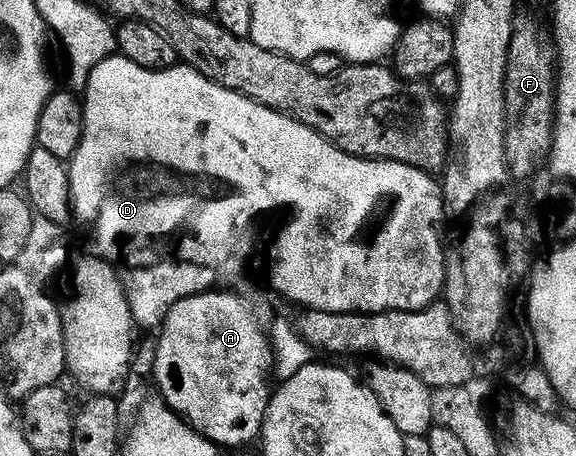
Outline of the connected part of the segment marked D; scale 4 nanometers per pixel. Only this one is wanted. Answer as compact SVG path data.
M113 55L106 57L102 62L96 63L92 67L90 74L87 77L84 96L82 102L82 133L78 137L78 143L74 147L73 153L68 158L68 168L66 170L67 186L70 188L70 207L72 210L73 220L79 221L82 225L87 225L90 228L90 237L94 240L93 248L96 250L97 256L105 257L111 263L119 263L123 261L126 267L137 267L139 265L158 265L161 261L187 261L188 263L196 263L204 267L212 267L219 271L225 269L238 269L241 265L251 265L258 273L266 273L269 288L275 294L288 297L292 301L299 301L302 307L309 309L324 309L328 312L349 313L357 311L359 313L380 313L387 312L390 309L405 309L418 310L426 306L432 305L439 300L440 294L444 289L444 273L442 277L442 213L444 217L444 202L442 199L442 186L437 180L434 181L429 172L424 169L417 169L408 163L400 163L399 161L384 161L377 157L353 157L351 153L345 153L340 147L332 144L327 137L321 137L312 127L308 127L304 123L297 121L295 117L291 117L289 113L282 113L278 109L270 109L267 105L262 105L259 101L254 101L251 97L245 97L243 93L232 91L228 87L220 87L220 83L212 83L204 75L200 75L200 71L196 71L191 65L175 63L169 65L167 69L145 69L136 63L132 63L132 59L121 55Z

